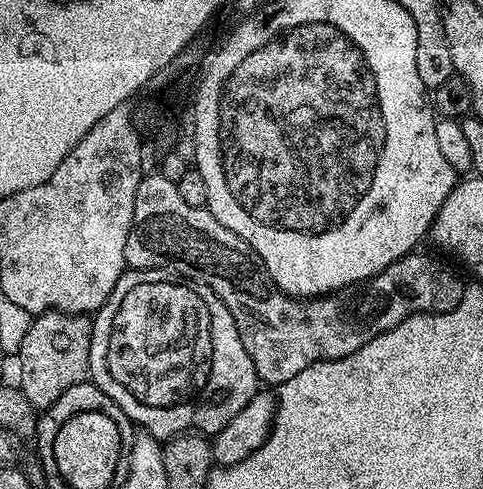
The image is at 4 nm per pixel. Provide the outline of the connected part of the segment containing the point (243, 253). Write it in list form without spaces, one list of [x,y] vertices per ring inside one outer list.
[[[160,172],[144,173],[137,188],[135,215],[129,240],[125,244],[125,260],[130,269],[169,270],[181,278],[191,278],[195,282],[205,284],[213,288],[213,292],[217,292],[225,308],[229,308],[229,312],[234,316],[241,344],[245,344],[245,352],[249,352],[253,368],[258,372],[260,383],[263,384],[293,380],[293,376],[297,376],[301,368],[309,368],[309,364],[349,356],[381,332],[389,332],[389,328],[401,324],[401,320],[414,314],[443,314],[453,309],[461,300],[465,282],[453,271],[446,270],[437,259],[419,253],[406,254],[404,258],[389,264],[379,274],[374,274],[367,281],[342,292],[306,300],[292,298],[271,279],[257,252],[253,252],[253,248],[245,244],[245,240],[241,240],[241,236],[229,232],[229,228],[217,221],[210,210],[189,208],[189,204],[181,200],[178,185],[165,180],[165,176]]]

